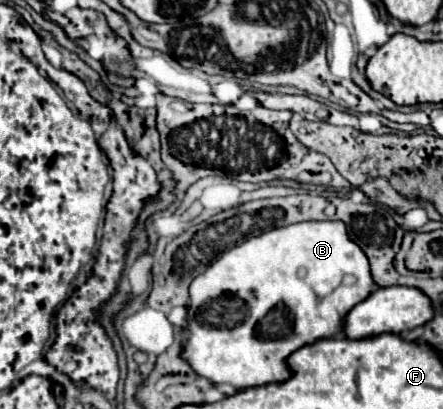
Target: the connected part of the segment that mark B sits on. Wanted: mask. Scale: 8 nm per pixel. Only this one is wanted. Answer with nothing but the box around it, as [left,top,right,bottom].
[183,221,375,389]

